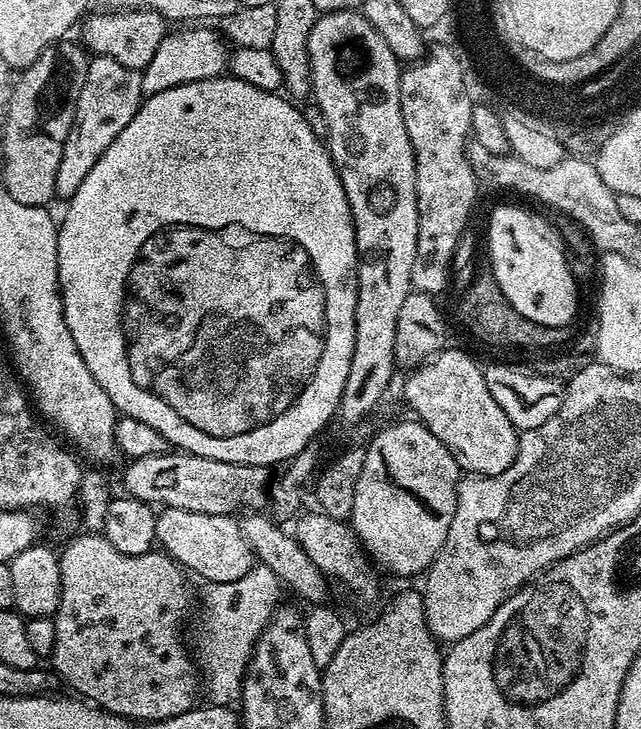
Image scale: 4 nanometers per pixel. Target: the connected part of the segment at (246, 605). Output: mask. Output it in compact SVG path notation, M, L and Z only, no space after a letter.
M257 563L246 574L246 578L238 578L238 582L208 584L205 589L204 625L196 640L194 656L198 661L203 687L204 684L208 687L211 699L216 702L232 702L240 695L240 683L244 681L244 671L252 656L252 647L281 603L282 588L274 570Z

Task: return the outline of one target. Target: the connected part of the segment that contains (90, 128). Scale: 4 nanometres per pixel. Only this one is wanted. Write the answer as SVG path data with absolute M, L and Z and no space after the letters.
M93 55L89 59L86 82L78 94L76 117L64 143L62 162L58 162L56 196L62 198L61 201L72 199L78 186L82 186L86 174L94 170L94 162L98 162L98 158L106 154L110 142L114 142L114 138L118 138L118 134L130 126L130 118L134 118L144 99L142 78L137 69L122 66L122 62L109 56Z

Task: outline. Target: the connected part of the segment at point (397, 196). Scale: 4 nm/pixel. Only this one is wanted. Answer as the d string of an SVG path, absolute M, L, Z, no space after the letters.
M349 10L346 12L326 12L317 15L308 40L309 66L312 75L311 95L314 103L322 110L326 117L326 147L336 163L336 173L340 176L342 190L346 190L346 202L350 202L350 214L354 222L356 235L356 341L354 354L350 358L350 374L346 374L346 386L342 390L340 404L336 407L335 419L344 424L360 424L372 410L379 406L380 399L388 392L392 384L392 375L398 372L396 355L394 354L394 334L398 330L398 314L402 311L402 302L411 292L412 271L414 270L414 254L418 250L418 198L416 197L416 155L410 146L410 138L406 134L406 122L402 122L402 106L400 105L400 73L401 61L396 59L394 50L386 46L386 38L374 30L374 26L364 16L363 11Z

